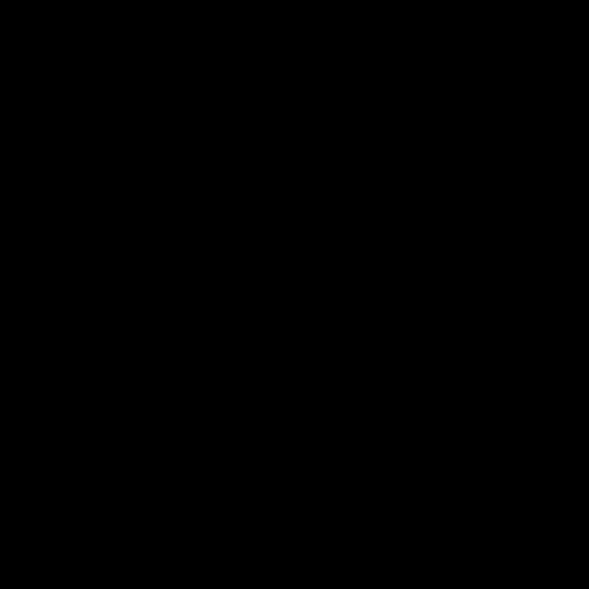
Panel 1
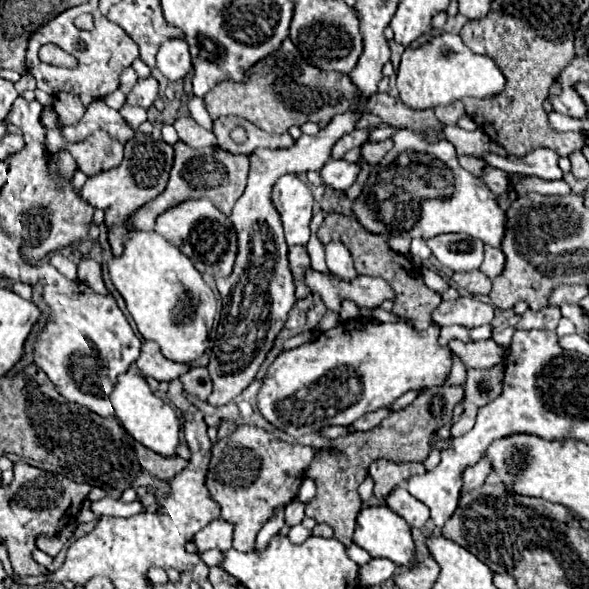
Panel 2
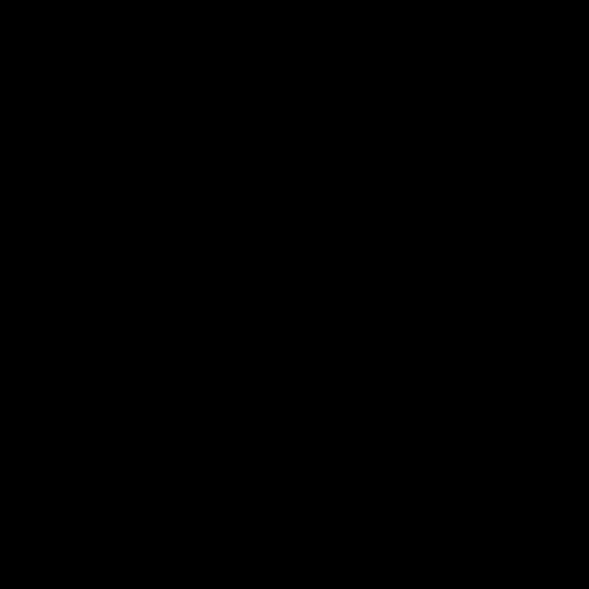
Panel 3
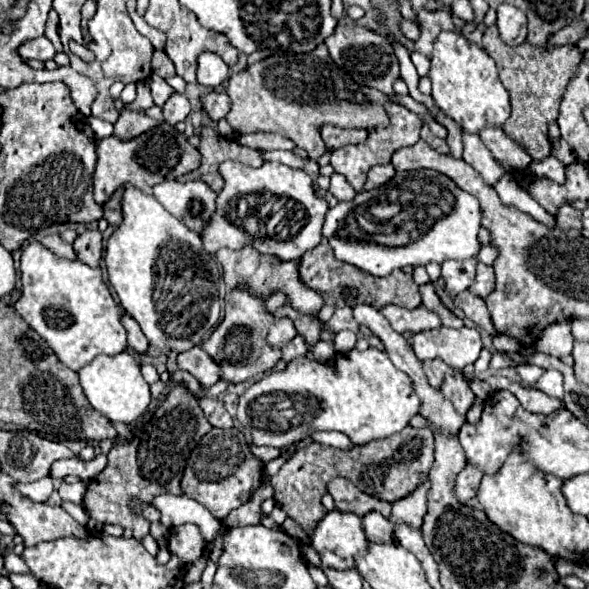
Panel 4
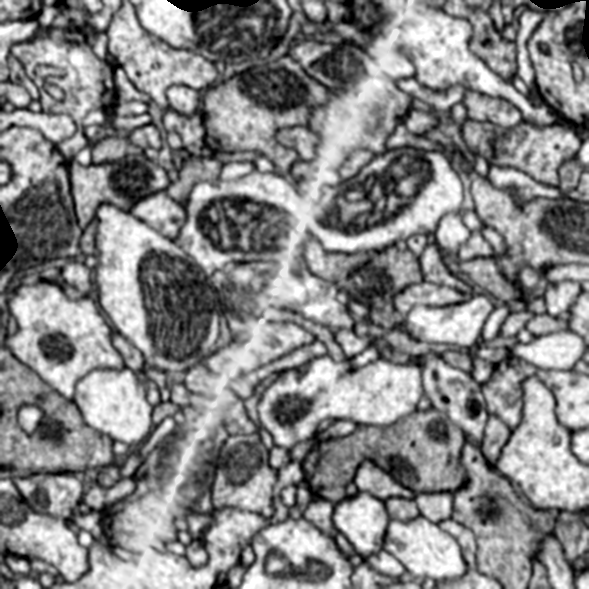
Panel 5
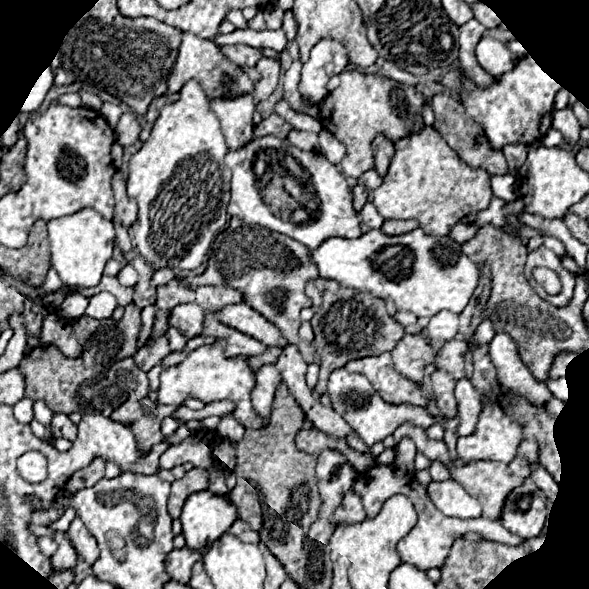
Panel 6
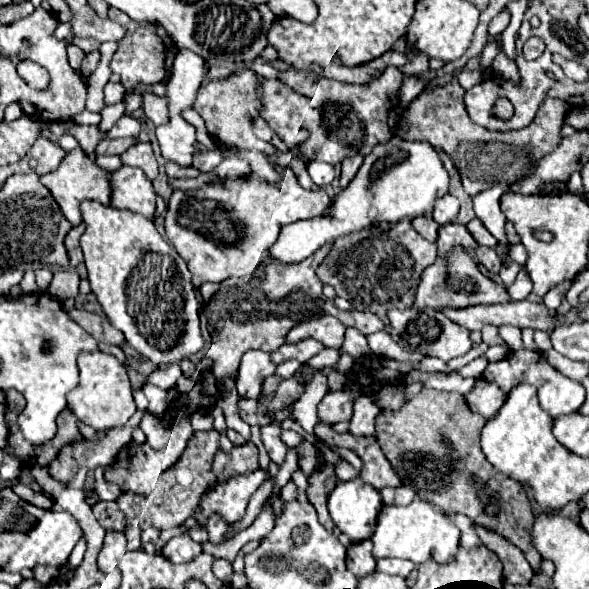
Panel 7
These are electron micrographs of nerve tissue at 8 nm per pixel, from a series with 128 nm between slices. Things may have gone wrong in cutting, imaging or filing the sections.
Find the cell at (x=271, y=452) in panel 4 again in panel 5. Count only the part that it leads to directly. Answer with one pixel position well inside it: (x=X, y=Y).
(x=279, y=457)

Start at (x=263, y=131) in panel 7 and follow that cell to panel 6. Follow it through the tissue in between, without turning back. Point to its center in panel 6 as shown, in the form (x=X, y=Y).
(x=384, y=152)

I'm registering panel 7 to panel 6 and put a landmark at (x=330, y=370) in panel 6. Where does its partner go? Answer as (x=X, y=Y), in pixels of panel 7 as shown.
(x=389, y=319)

